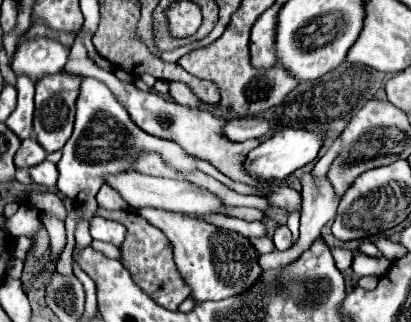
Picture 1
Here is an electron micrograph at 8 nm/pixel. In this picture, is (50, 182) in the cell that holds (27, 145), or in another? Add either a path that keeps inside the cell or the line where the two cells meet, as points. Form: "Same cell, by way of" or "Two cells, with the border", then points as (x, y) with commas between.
Two cells, with the border (27, 170), (28, 168), (32, 168), (32, 166), (37, 166), (38, 164), (44, 162), (44, 160), (47, 160)

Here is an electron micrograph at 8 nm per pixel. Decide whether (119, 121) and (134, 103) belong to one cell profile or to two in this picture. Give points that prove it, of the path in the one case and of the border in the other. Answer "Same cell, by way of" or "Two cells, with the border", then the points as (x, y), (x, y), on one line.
Two cells, with the border (85, 77), (94, 78), (106, 84), (116, 97), (116, 100), (126, 109), (130, 120), (138, 128), (152, 136), (173, 140), (174, 142)

